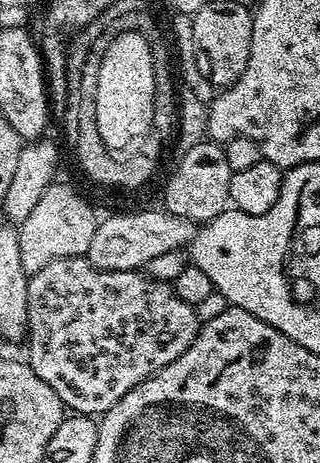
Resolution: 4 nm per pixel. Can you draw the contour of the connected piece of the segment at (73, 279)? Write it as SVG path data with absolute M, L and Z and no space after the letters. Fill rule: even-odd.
M86 256L57 258L29 277L27 323L27 364L59 395L66 410L86 415L107 412L127 391L179 359L199 328L196 308L183 303L172 284L134 271L96 269Z

